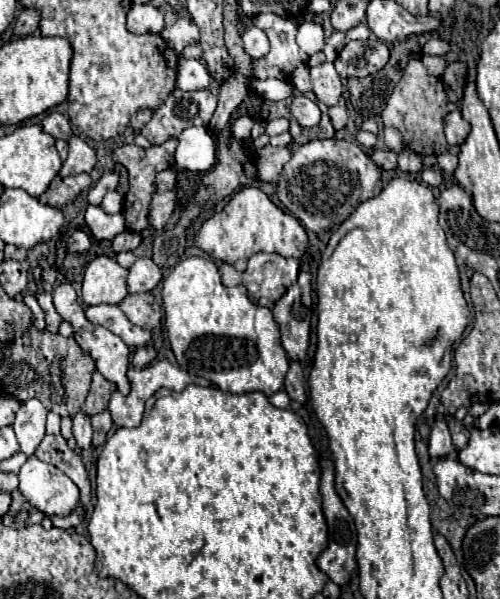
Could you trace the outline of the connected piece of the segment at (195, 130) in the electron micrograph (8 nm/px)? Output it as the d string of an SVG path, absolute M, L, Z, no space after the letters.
M189 127L179 135L175 167L189 171L209 171L215 165L215 143L207 127Z

